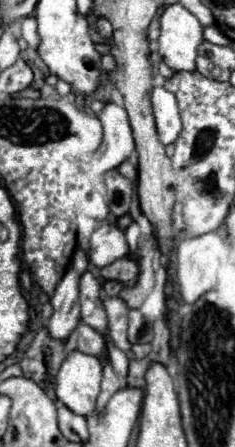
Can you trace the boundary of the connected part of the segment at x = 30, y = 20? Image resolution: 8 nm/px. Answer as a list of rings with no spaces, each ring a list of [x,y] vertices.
[[[33,16],[23,18],[23,22],[21,22],[21,32],[23,32],[23,38],[27,40],[27,44],[29,44],[31,48],[37,48],[39,36],[37,36],[37,24],[35,24],[35,18],[33,18]]]

